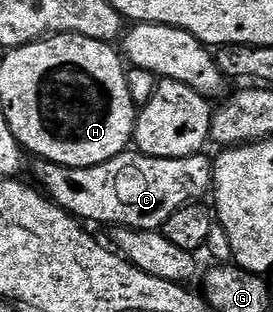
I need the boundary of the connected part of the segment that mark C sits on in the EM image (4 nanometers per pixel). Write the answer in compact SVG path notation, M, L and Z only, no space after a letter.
M126 149L121 155L111 157L111 161L90 167L68 167L38 158L32 162L36 186L74 219L86 224L110 223L113 229L130 227L140 231L161 231L179 209L204 200L204 195L206 198L210 194L214 160L207 156L202 153L164 159Z

